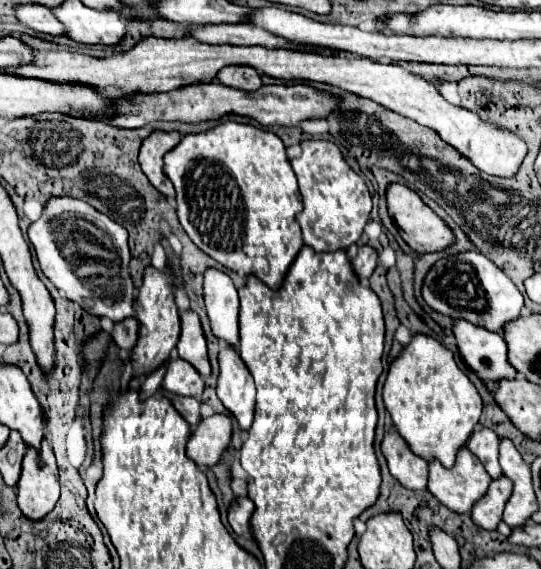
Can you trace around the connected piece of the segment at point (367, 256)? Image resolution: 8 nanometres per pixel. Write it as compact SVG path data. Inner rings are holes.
M360 246L358 256L352 260L352 268L354 268L354 274L358 276L360 284L364 284L364 286L368 284L368 278L372 276L376 264L378 264L376 250L370 246Z

